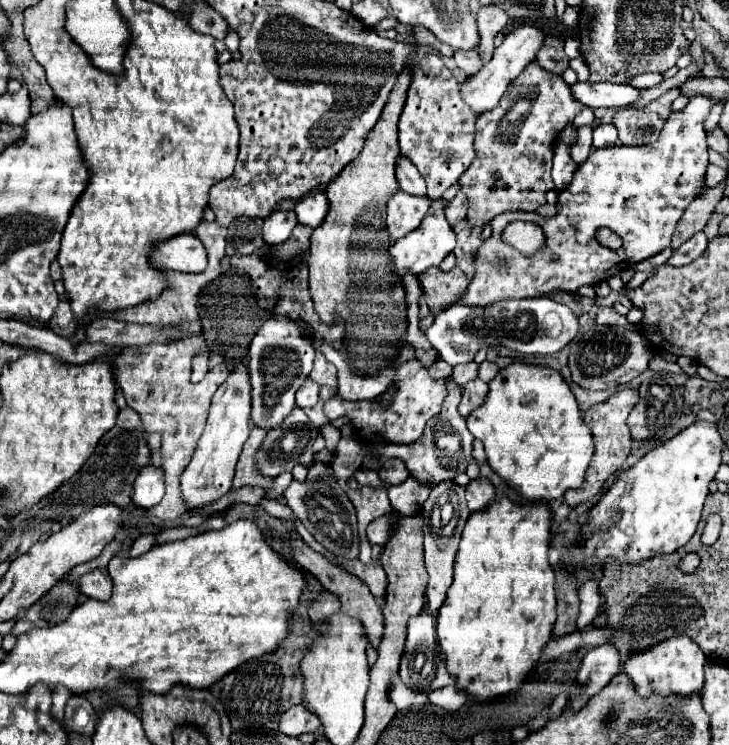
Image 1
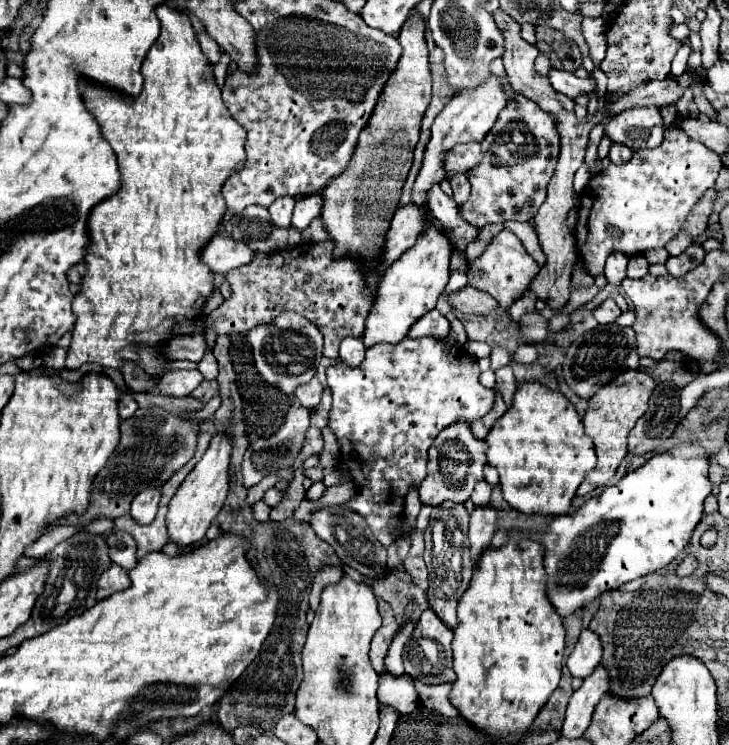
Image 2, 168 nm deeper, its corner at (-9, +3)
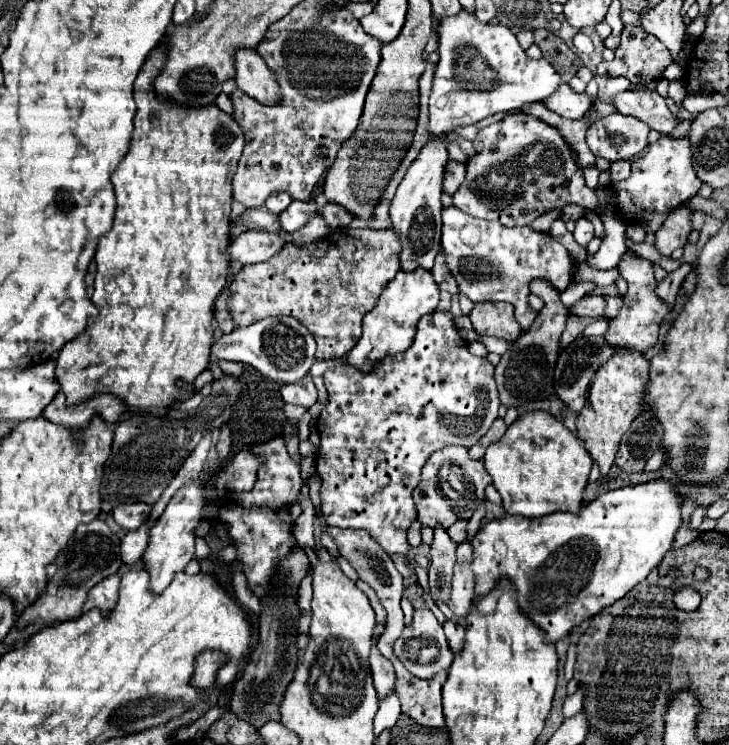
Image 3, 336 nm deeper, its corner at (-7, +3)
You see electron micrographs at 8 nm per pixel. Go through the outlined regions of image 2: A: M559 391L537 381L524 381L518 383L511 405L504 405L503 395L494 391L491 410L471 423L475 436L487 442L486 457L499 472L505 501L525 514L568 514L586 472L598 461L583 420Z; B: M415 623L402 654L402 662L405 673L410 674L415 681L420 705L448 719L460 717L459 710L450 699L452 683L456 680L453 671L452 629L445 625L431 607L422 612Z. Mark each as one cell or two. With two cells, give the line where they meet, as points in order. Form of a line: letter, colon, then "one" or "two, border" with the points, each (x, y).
A: two, border (508, 405), (487, 430), (484, 439)
B: two, border (415, 681), (427, 684), (451, 683)

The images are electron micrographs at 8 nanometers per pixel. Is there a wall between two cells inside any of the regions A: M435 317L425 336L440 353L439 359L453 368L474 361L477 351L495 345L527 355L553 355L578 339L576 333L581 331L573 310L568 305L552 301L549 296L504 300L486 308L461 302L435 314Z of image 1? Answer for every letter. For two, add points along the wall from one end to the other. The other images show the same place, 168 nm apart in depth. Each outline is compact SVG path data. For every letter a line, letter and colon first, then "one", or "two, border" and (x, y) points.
A: one

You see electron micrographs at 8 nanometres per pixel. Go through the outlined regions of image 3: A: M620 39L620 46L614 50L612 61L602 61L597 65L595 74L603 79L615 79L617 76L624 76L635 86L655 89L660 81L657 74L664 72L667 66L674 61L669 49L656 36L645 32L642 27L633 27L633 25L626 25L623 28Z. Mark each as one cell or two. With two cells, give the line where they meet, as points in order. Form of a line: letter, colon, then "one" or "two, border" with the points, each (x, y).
A: one

